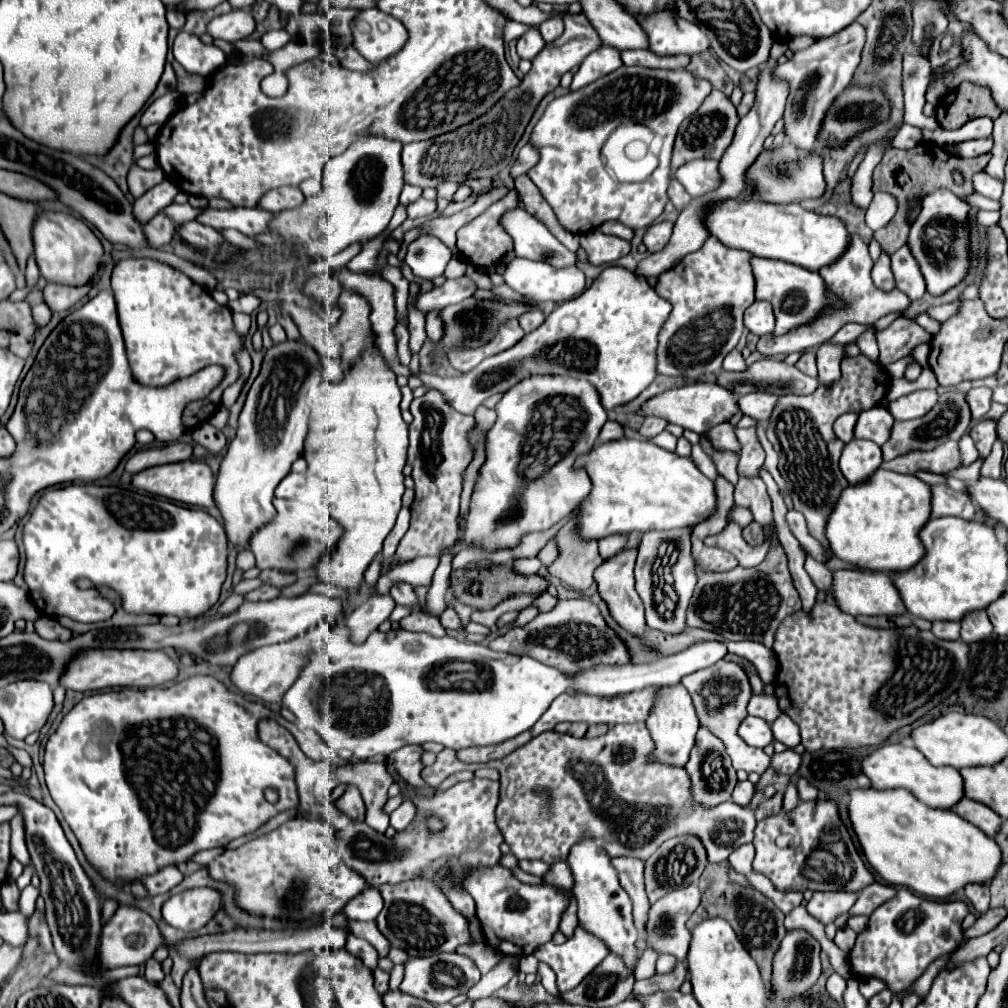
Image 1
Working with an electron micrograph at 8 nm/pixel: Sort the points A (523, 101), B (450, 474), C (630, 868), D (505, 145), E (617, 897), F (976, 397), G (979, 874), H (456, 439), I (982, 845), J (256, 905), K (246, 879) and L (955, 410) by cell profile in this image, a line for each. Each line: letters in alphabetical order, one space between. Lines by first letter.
A D
B H
C
E
F
G I
J K
L

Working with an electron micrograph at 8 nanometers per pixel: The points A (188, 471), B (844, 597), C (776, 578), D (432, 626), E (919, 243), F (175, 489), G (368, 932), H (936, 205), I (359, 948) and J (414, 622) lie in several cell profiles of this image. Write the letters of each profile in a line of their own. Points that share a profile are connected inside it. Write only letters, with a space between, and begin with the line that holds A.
A F
B
C
D J
E H
G
I

